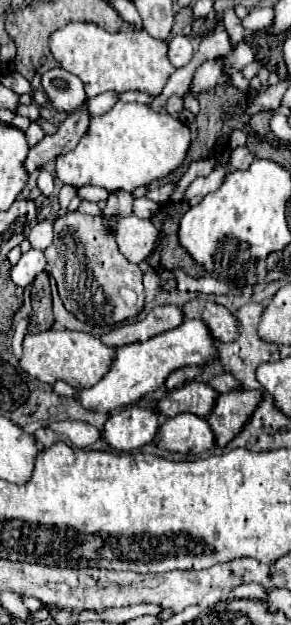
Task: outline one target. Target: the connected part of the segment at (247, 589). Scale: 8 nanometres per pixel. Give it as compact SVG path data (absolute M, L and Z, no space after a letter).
M256 583L240 585L234 591L230 591L230 595L228 595L228 599L264 599L264 597L266 597L266 589Z

